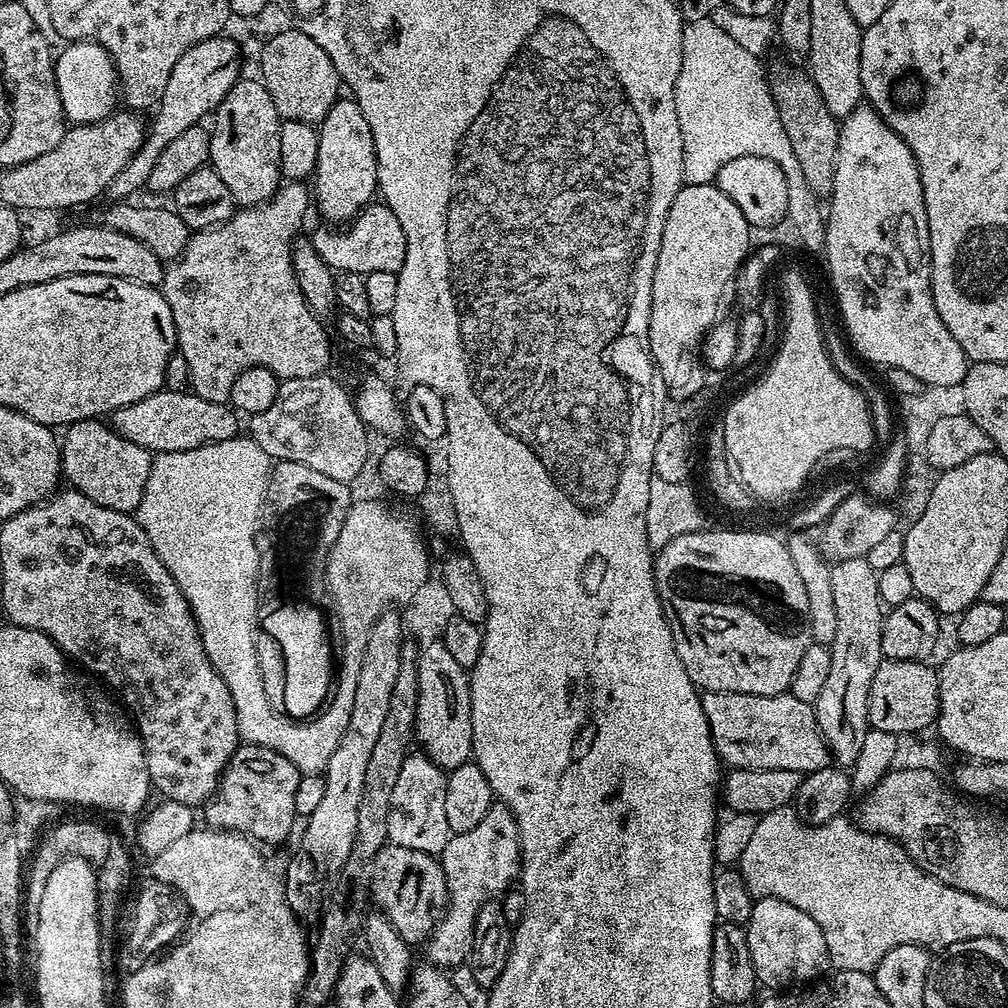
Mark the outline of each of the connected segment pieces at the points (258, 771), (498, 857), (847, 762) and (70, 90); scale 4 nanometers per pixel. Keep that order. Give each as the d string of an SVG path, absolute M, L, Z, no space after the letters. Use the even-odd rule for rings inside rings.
M241 743L224 769L216 795L203 805L202 812L208 819L205 821L214 828L243 832L256 842L265 840L268 844L280 844L298 823L294 794L298 791L301 775L290 758L282 758L282 754L266 746Z
M493 803L492 808L486 810L486 818L482 818L474 830L453 835L438 859L448 883L450 903L444 915L437 920L423 948L428 955L425 956L427 963L453 970L468 959L478 910L488 899L499 897L499 892L520 875L520 831L511 810L502 803Z
M867 559L857 560L837 560L831 565L832 581L834 582L834 606L838 613L838 634L834 634L831 642L832 665L830 666L830 674L826 677L826 683L822 686L822 694L818 694L814 705L816 710L816 721L820 727L820 732L824 736L824 741L828 744L828 751L832 753L832 759L837 765L852 766L855 765L858 754L862 754L862 741L866 739L868 733L868 699L870 698L870 682L874 682L874 670L878 670L881 660L884 659L882 654L882 630L884 629L884 618L886 615L885 605L882 603L878 594L878 582L876 581L877 572L869 565Z
M78 40L64 46L54 60L56 69L56 85L58 94L62 98L62 110L65 121L69 125L94 123L111 116L118 104L118 77L116 68L112 65L112 56L101 46L91 40Z

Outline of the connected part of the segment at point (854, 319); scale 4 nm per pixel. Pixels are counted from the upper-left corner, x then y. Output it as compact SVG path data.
M862 102L849 116L843 117L839 121L839 126L840 137L838 138L838 154L834 168L834 186L831 197L827 201L828 206L826 204L825 242L822 252L823 255L828 255L828 276L832 279L832 288L836 291L837 302L840 303L840 316L844 319L844 328L848 331L853 346L872 364L884 364L885 369L907 370L908 373L914 374L914 378L920 380L921 385L927 386L929 389L963 384L970 363L968 355L962 350L962 346L958 346L958 342L954 342L954 334L950 334L950 330L946 330L946 322L942 322L942 318L934 306L930 230L926 218L918 162L914 158L910 146L906 146L906 142L902 142L902 138L898 138L898 134L894 134L894 130L890 130L890 126L867 102Z

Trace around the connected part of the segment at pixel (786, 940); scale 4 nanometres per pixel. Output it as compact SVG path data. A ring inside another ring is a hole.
M761 896L752 905L752 913L746 925L750 958L754 962L757 981L768 990L792 990L797 986L807 985L825 975L829 967L826 938L822 938L822 930L806 910L798 910L798 906L790 906L790 902L782 902L773 896Z

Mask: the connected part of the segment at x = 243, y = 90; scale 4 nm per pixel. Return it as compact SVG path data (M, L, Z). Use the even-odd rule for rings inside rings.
M259 79L236 81L217 106L210 123L210 167L226 182L233 201L240 206L264 204L280 189L278 130L280 115L274 110L274 98Z

